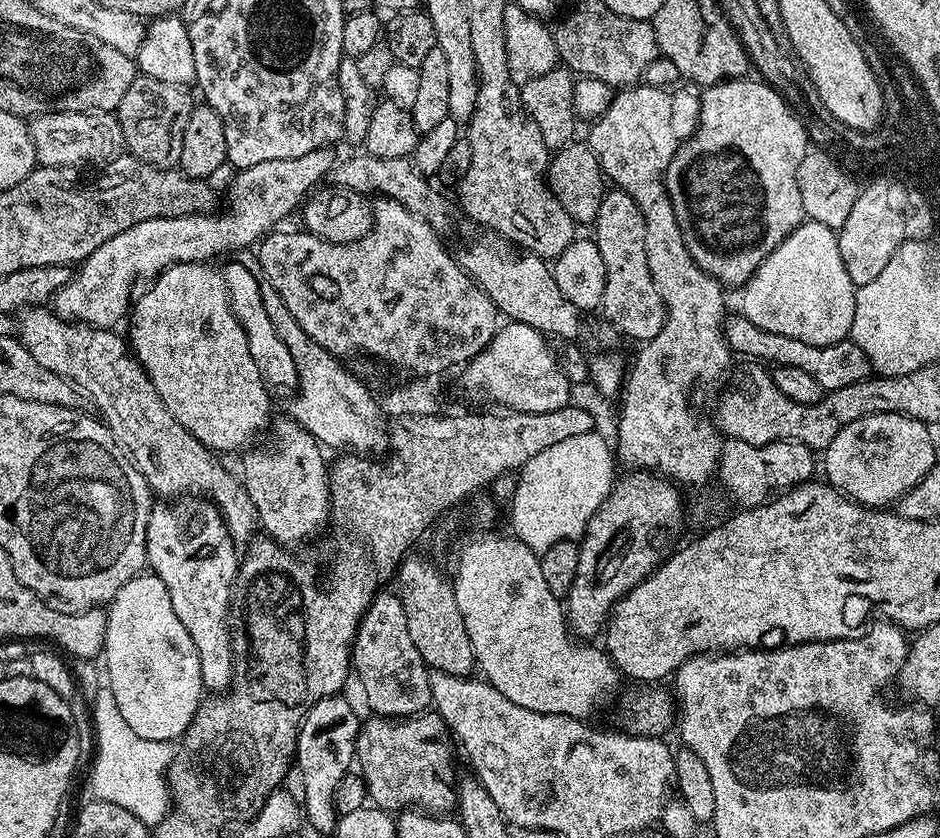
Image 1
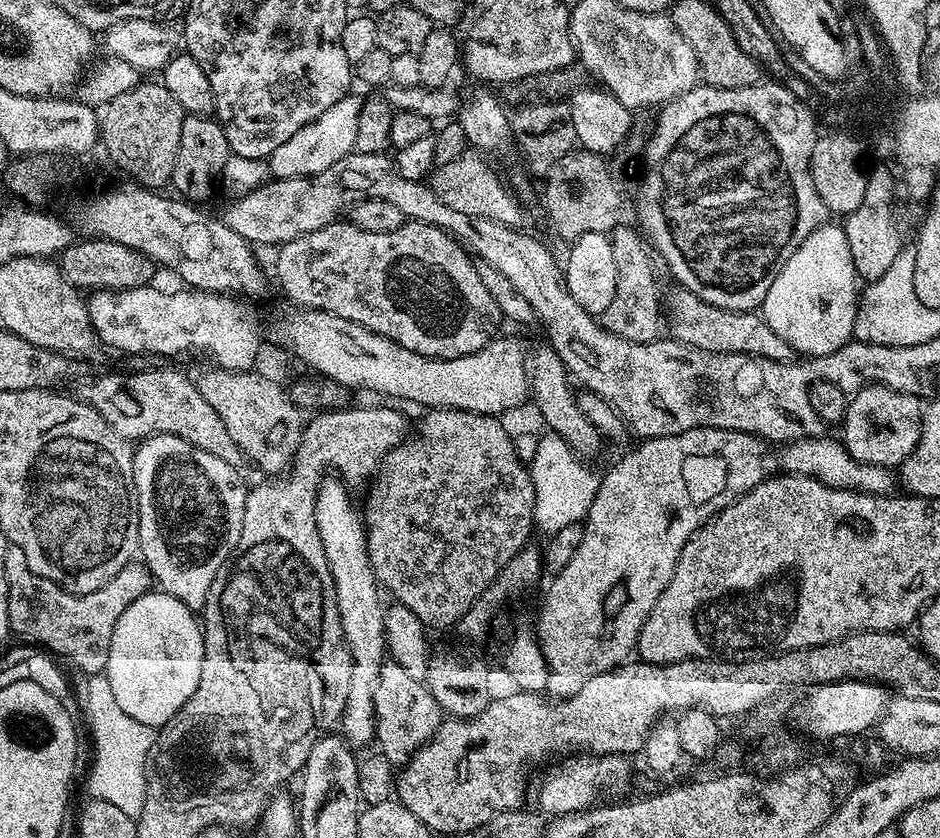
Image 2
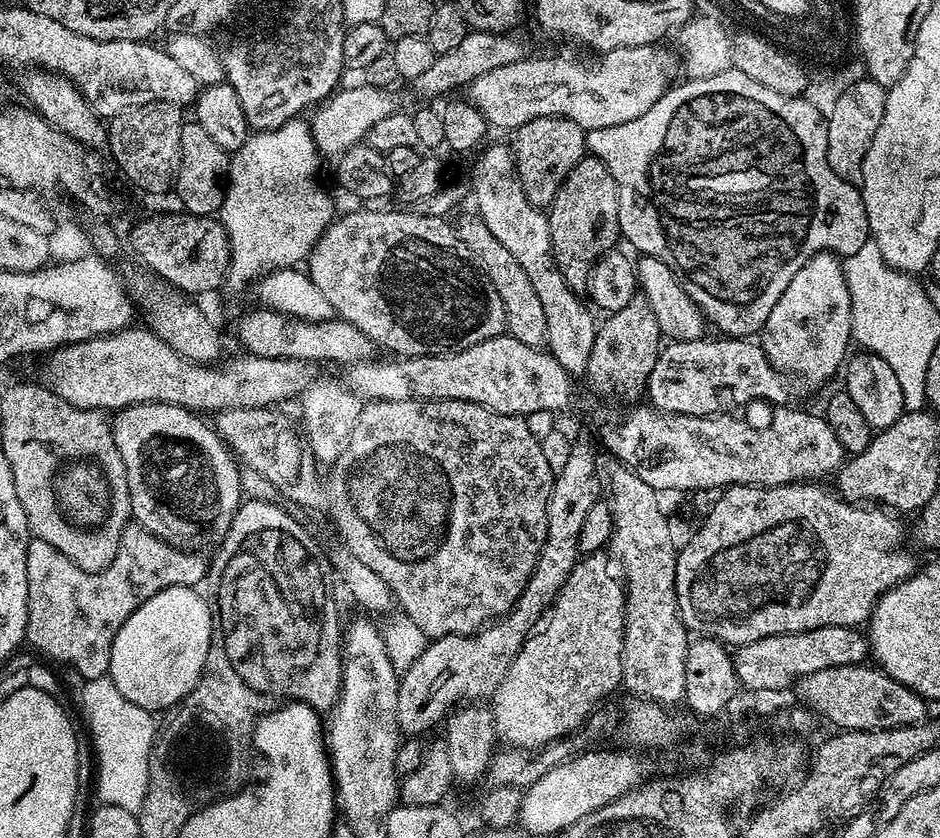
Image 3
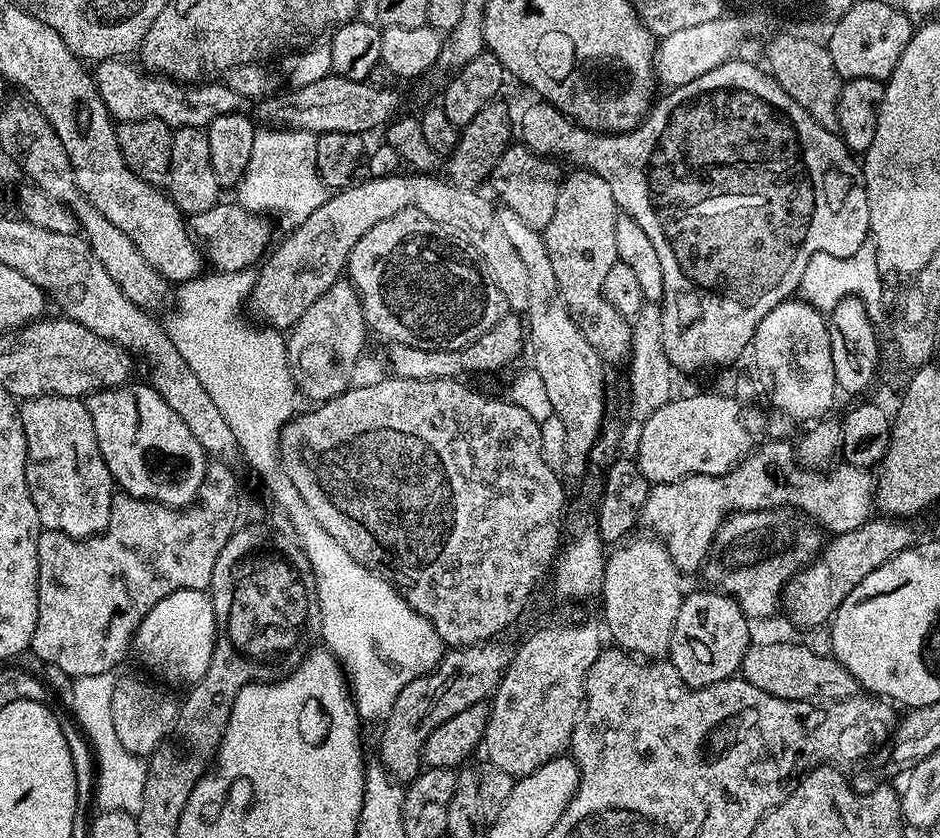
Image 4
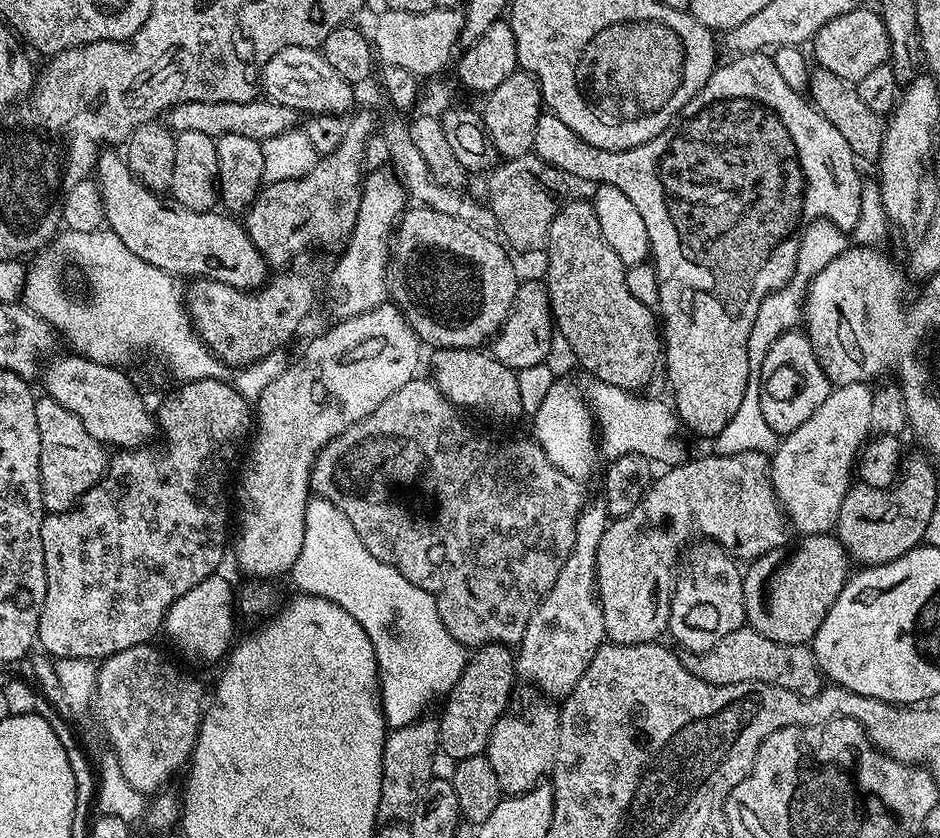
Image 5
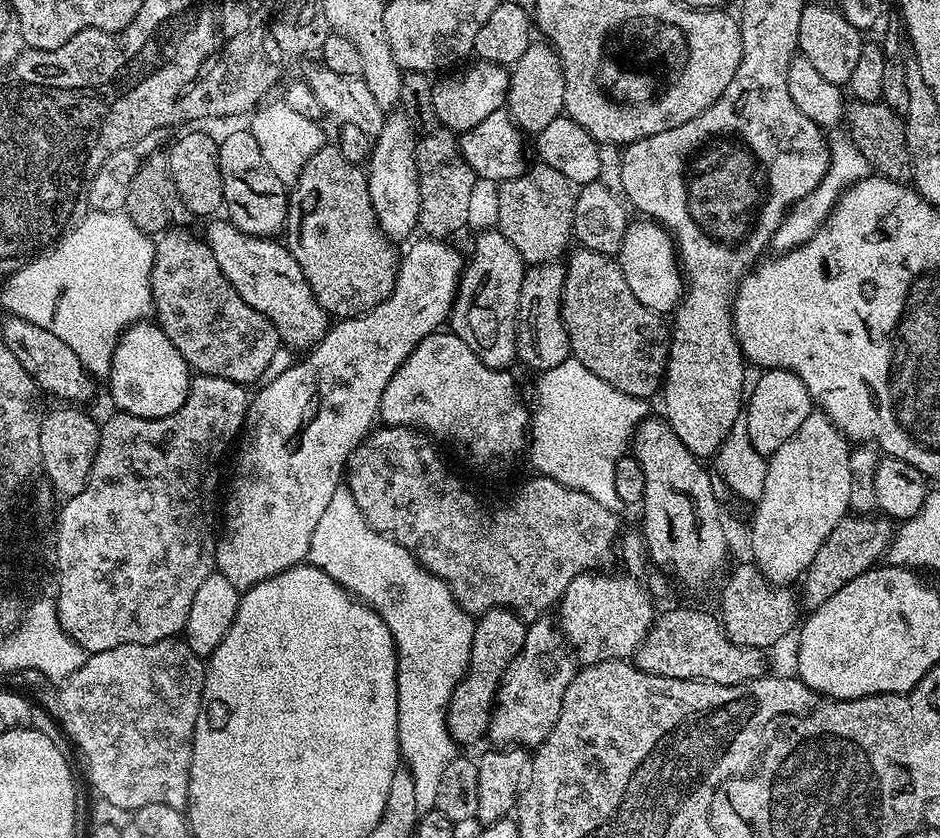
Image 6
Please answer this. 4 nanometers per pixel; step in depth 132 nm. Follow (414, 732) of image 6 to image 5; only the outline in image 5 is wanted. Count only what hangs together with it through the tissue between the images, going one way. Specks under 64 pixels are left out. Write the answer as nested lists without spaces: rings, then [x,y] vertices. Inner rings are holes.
[[[313,495],[306,506],[306,526],[302,538],[302,554],[294,562],[290,579],[297,584],[301,593],[321,596],[346,610],[358,626],[366,632],[374,648],[376,665],[380,675],[380,705],[384,711],[384,722],[389,729],[410,726],[421,719],[424,712],[436,699],[447,697],[448,691],[460,680],[462,670],[468,664],[469,649],[450,638],[450,630],[442,626],[434,598],[426,594],[414,582],[410,582],[401,572],[390,570],[386,562],[374,558],[370,550],[358,538],[358,530],[350,526],[350,518],[338,510],[323,496]]]

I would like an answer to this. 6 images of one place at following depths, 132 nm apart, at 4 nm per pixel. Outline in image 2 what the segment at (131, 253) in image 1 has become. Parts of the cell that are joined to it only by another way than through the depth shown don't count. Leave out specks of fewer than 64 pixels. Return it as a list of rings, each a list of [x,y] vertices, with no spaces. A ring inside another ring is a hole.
[[[349,94],[334,102],[326,114],[322,114],[314,122],[302,126],[294,138],[282,142],[278,150],[274,150],[270,157],[270,172],[275,179],[298,178],[299,176],[313,176],[322,174],[329,166],[334,166],[341,158],[346,158],[354,151],[358,138],[358,118],[362,100],[355,94]]]

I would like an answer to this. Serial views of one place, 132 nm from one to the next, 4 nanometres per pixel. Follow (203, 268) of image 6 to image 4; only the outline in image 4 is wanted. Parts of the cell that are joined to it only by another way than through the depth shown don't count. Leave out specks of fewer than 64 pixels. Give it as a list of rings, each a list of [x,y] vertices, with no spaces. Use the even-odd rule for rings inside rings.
[[[404,174],[386,178],[368,176],[361,184],[356,182],[333,191],[328,200],[322,202],[322,206],[318,206],[318,210],[314,210],[310,218],[306,218],[306,222],[297,224],[291,229],[287,233],[288,237],[280,245],[277,243],[276,250],[274,248],[267,259],[259,265],[256,284],[252,288],[250,297],[250,312],[251,308],[253,312],[251,315],[261,325],[277,330],[291,330],[298,322],[298,318],[302,318],[302,314],[306,314],[306,310],[310,310],[310,306],[314,306],[314,302],[318,302],[318,298],[322,298],[322,294],[326,294],[326,290],[330,290],[330,286],[341,279],[348,265],[350,250],[358,242],[358,238],[362,238],[362,234],[367,234],[369,230],[374,230],[378,222],[386,222],[386,218],[394,218],[394,214],[398,214],[411,204],[412,185],[409,177],[407,175],[404,177]]]

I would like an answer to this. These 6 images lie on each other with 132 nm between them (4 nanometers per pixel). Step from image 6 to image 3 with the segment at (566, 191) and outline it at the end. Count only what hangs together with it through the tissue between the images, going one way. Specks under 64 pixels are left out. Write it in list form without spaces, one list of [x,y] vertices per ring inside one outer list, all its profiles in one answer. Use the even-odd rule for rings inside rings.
[[[557,116],[534,118],[515,129],[513,136],[516,137],[510,140],[510,147],[516,160],[516,173],[526,198],[534,207],[547,209],[551,205],[566,174],[570,174],[570,170],[574,170],[574,166],[578,166],[578,162],[586,155],[585,135],[585,129]]]

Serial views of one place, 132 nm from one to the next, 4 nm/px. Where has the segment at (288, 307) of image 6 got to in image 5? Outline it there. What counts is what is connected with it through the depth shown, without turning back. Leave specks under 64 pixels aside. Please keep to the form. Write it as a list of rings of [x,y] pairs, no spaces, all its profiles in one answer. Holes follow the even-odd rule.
[[[101,151],[94,172],[98,177],[100,197],[104,200],[107,227],[122,238],[126,250],[138,254],[142,262],[150,262],[158,266],[158,270],[166,270],[177,278],[207,278],[245,290],[265,287],[267,280],[264,279],[270,273],[270,265],[258,246],[250,242],[239,219],[220,210],[195,212],[151,192],[128,169],[127,159],[116,152],[119,151]]]

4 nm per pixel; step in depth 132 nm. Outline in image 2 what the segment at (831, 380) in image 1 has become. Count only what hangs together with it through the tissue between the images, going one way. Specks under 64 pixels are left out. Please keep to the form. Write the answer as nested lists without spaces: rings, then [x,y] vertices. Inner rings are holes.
[[[679,286],[673,287],[672,313],[667,313],[666,324],[672,327],[671,339],[689,344],[692,348],[717,352],[718,354],[742,354],[744,356],[757,356],[774,362],[789,363],[794,353],[790,342],[777,334],[774,329],[764,321],[759,311],[739,312],[726,310],[714,306],[710,302],[702,302],[698,294]]]

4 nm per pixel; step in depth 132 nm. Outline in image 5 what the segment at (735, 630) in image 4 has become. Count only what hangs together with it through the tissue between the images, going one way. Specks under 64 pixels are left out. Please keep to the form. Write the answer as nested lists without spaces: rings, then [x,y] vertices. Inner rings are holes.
[[[696,542],[687,549],[688,565],[683,565],[672,590],[668,632],[684,650],[707,650],[726,634],[745,627],[744,578],[739,563],[715,542]]]

